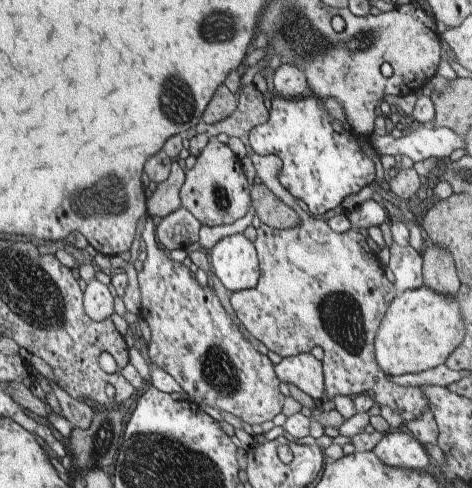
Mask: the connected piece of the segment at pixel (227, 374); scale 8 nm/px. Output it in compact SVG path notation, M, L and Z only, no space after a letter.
M148 215L148 219L146 220L146 225L142 234L143 269L140 272L137 272L137 281L139 282L140 289L140 314L142 318L146 319L146 324L149 326L149 330L151 331L151 339L147 345L150 362L152 362L151 364L164 370L165 372L168 372L168 374L170 374L170 376L172 376L172 378L178 382L180 387L190 397L190 401L202 406L205 409L209 409L209 411L213 412L214 414L219 410L220 412L229 412L251 425L261 425L268 420L273 420L276 415L282 412L284 400L286 398L286 396L284 396L284 394L282 394L280 391L279 386L282 382L276 374L275 365L272 364L267 355L258 352L253 347L251 342L243 336L243 334L240 332L239 326L235 324L232 317L222 306L222 303L220 302L220 299L218 298L214 288L210 288L208 285L202 287L200 284L198 284L196 276L194 272L190 270L190 268L186 267L182 262L174 262L170 256L167 256L164 253L164 250L159 248L155 233L156 226L152 221L152 217L152 215Z

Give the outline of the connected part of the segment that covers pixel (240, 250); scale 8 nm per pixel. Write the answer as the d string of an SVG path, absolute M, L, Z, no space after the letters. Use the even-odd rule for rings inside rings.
M243 233L222 238L207 254L211 270L229 294L258 284L260 264L256 248Z

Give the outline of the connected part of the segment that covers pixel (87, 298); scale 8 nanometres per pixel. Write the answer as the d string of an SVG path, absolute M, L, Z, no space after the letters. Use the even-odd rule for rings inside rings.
M97 279L87 282L83 295L84 312L96 322L110 319L114 312L114 296L110 293L108 285Z

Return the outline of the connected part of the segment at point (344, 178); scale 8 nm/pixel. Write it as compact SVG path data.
M310 95L306 98L282 98L277 96L271 98L269 117L264 124L252 128L249 134L250 146L253 151L278 156L282 160L280 170L280 184L298 200L302 200L314 216L322 216L328 210L340 206L344 198L350 194L356 194L364 186L372 185L375 182L374 162L363 150L357 141L361 137L354 130L339 133L333 129L332 120L328 112L323 109L321 101L316 96Z

